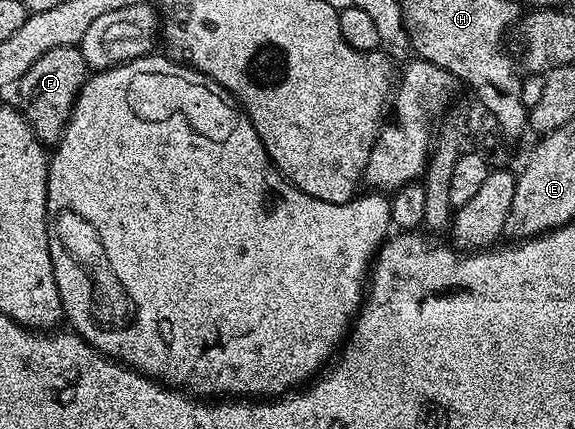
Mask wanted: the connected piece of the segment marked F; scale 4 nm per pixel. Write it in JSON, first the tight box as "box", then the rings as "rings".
{"box":[16,46,88,146],"rings":[[[60,46],[56,50],[48,50],[48,54],[40,54],[40,58],[28,66],[18,81],[16,91],[22,99],[20,111],[43,146],[54,146],[61,140],[74,103],[78,101],[80,90],[86,85],[87,79],[88,67],[81,49],[78,46]]]}

